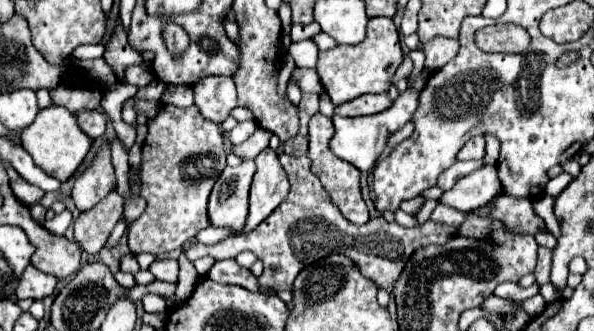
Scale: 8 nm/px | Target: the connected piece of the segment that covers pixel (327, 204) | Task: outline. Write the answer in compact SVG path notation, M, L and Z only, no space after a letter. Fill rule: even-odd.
M283 154L279 162L287 170L287 176L291 182L291 192L283 200L283 204L279 204L279 208L273 210L269 218L265 218L253 232L241 232L213 246L207 246L201 242L193 242L185 246L183 254L191 262L197 260L199 256L207 255L213 256L216 260L230 259L243 251L251 250L265 264L265 270L261 278L258 278L259 284L263 288L291 290L293 280L305 266L329 254L345 254L351 260L355 260L355 264L367 278L371 278L377 286L391 292L393 282L399 278L405 262L417 248L425 244L443 244L457 234L453 226L437 224L433 220L421 226L413 226L413 228L403 228L397 222L387 222L383 216L371 218L363 226L349 224L349 220L345 220L341 212L331 204L331 198L325 192L325 188L321 186L319 178L311 174L309 170L311 160L307 156L295 158L295 156Z

